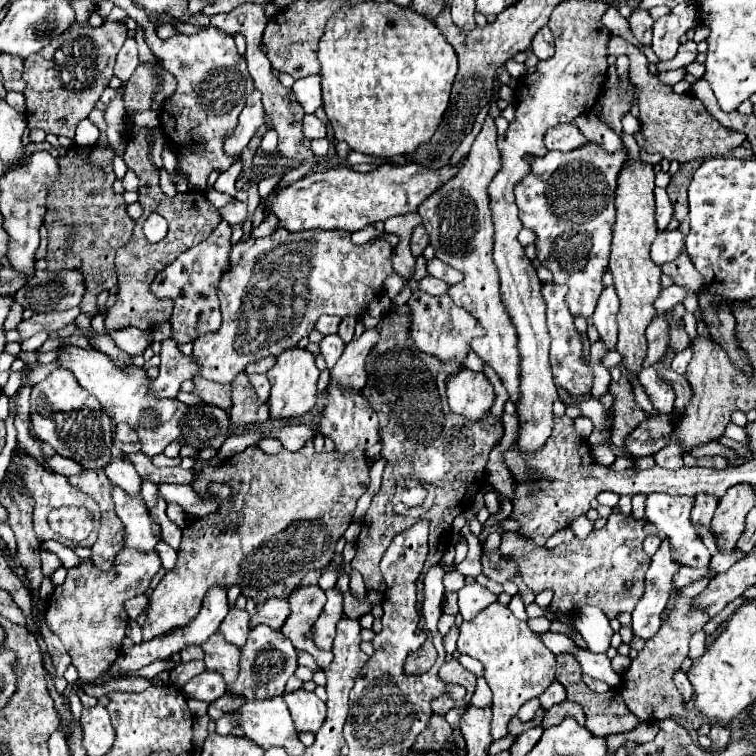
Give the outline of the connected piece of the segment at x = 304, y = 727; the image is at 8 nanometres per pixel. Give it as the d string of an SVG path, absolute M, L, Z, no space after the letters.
M293 691L285 695L285 703L299 731L317 733L325 721L325 703L309 691Z

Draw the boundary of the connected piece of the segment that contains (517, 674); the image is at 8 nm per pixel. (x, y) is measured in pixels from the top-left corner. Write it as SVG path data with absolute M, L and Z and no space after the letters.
M491 603L473 621L461 625L457 651L479 659L485 667L485 681L493 691L493 739L505 737L507 723L521 709L521 705L533 697L539 697L555 681L555 655L527 627L527 621L515 619L503 603Z

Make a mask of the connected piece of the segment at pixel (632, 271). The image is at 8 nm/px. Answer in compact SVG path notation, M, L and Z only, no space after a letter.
M629 159L625 163L625 169L619 177L617 185L617 221L613 227L613 239L611 239L611 261L609 269L615 279L615 291L621 299L621 311L617 315L619 323L619 339L617 339L617 351L621 353L621 363L631 375L639 375L645 353L647 353L647 337L645 329L657 315L655 311L655 299L661 293L661 267L653 263L649 251L653 245L653 239L657 237L657 223L655 223L655 201L653 201L653 189L655 189L655 173L653 165Z

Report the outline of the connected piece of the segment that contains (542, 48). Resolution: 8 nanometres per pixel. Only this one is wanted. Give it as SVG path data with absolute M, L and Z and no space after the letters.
M541 27L533 41L531 41L531 51L539 57L539 59L549 59L553 55L553 35L549 31L549 27Z

